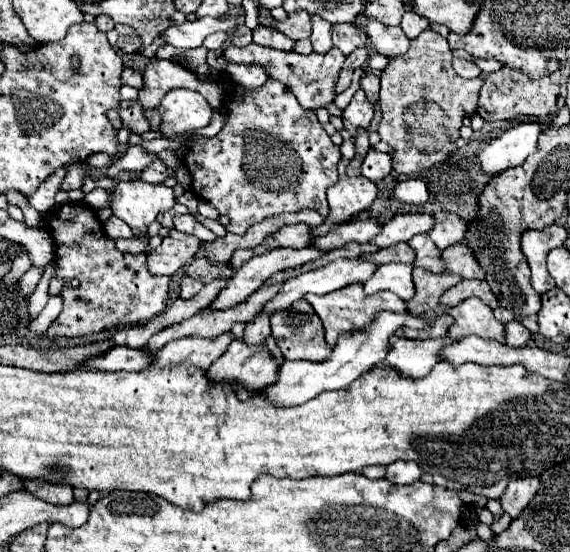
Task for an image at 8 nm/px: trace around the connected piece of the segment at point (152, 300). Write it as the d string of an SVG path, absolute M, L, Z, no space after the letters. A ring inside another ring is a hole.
M65 203L59 209L51 209L45 217L45 227L55 239L57 277L65 281L61 291L63 311L51 323L47 337L83 337L99 333L111 327L125 327L149 321L167 307L169 277L155 277L147 271L147 257L143 253L129 255L117 251L115 243L105 237L105 231L85 203ZM89 255L95 255L89 261ZM75 279L79 287L71 287L67 281Z

